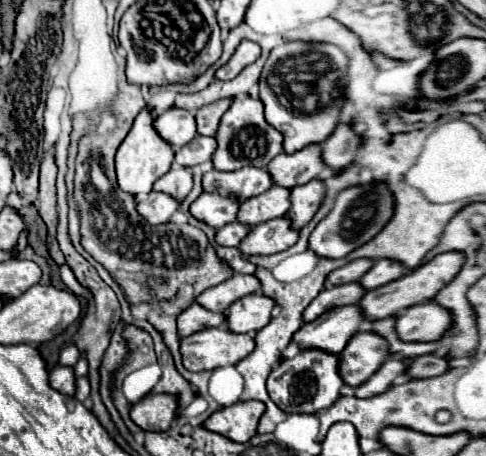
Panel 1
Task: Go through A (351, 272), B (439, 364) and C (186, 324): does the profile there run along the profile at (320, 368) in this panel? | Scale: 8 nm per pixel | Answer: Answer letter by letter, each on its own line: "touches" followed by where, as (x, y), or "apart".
A: apart
B: apart
C: apart

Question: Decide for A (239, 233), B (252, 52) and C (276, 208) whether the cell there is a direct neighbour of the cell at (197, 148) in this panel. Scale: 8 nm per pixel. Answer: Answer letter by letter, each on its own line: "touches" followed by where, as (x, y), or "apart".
A: apart
B: apart
C: apart

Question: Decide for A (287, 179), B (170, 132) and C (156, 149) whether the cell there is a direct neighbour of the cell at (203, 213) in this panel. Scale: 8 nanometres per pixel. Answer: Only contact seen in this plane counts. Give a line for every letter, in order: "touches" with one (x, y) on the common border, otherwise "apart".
A: apart
B: apart
C: apart

